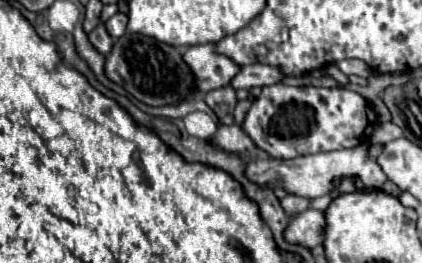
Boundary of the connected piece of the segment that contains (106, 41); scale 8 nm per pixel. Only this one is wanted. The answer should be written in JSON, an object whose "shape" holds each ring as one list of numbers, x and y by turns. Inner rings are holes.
{"shape":[[100,23,88,37,90,37,92,45,94,45,102,55,108,55,108,53,110,53,110,49,112,49,112,37,108,35,104,23]]}

